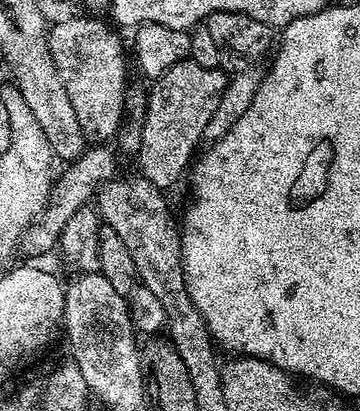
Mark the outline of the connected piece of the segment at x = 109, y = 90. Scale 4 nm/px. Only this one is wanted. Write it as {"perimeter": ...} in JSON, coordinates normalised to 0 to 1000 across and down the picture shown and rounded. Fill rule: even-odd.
{"perimeter":[[[233,39],[244,41],[189,41],[158,61],[153,54],[133,73],[133,112],[236,336],[256,348],[300,348],[350,294],[344,246],[361,224],[356,148],[325,73],[297,49],[275,51],[275,39]]]}

